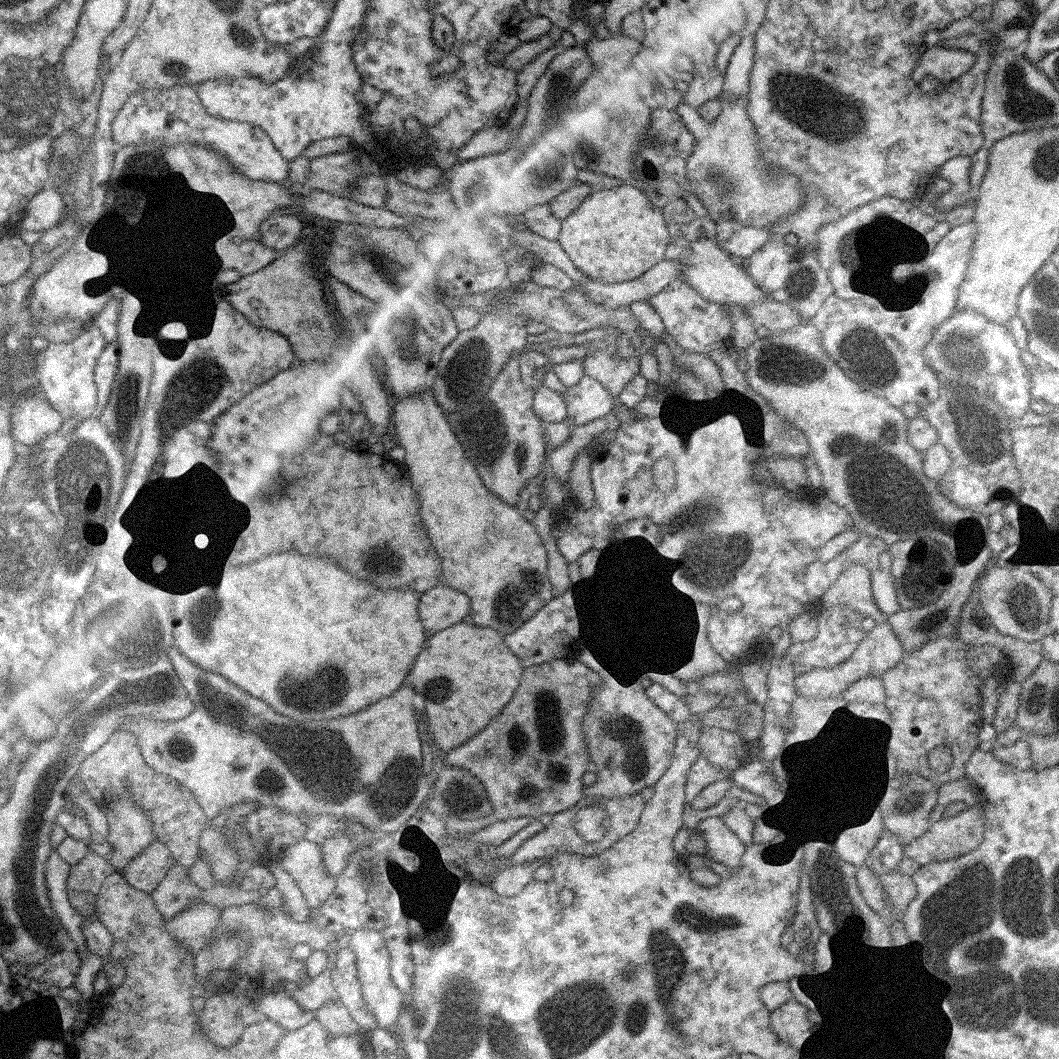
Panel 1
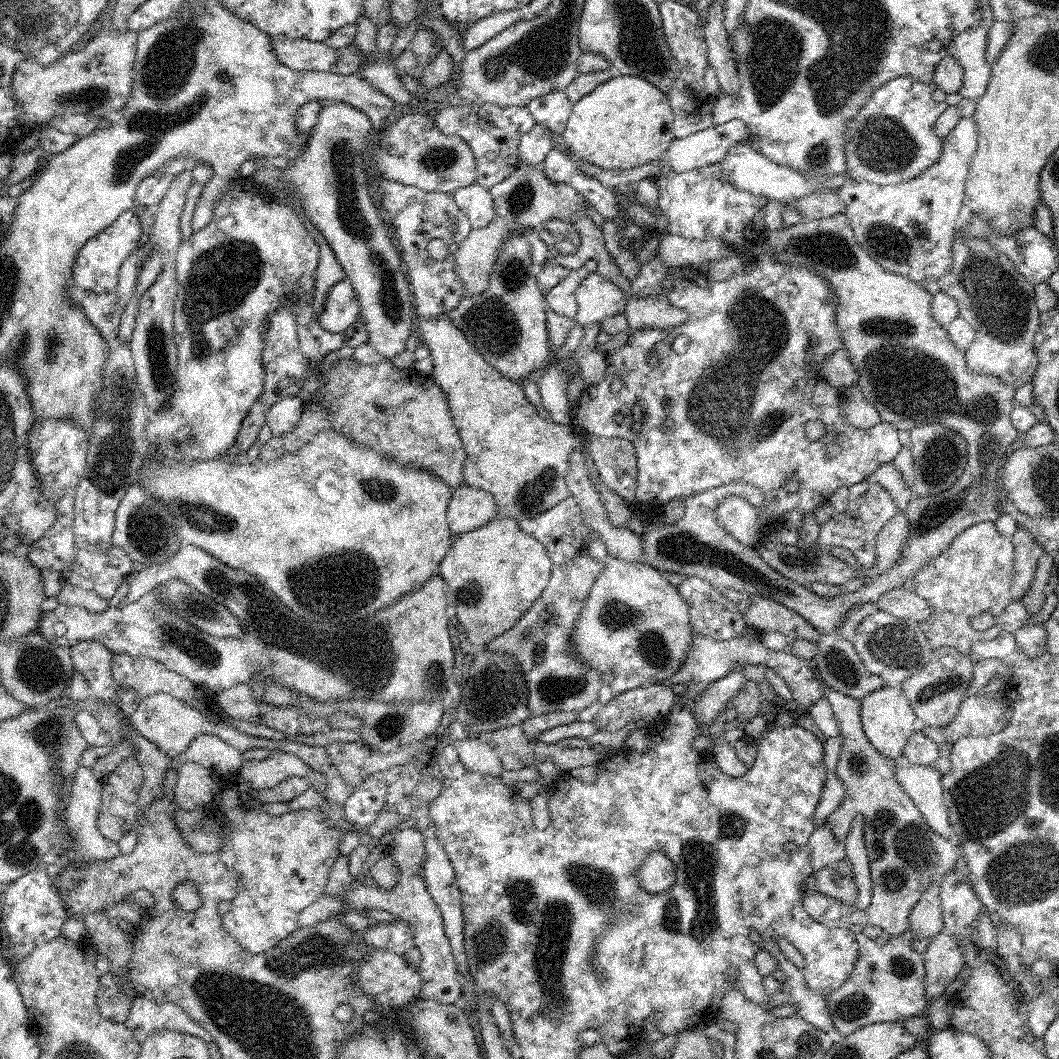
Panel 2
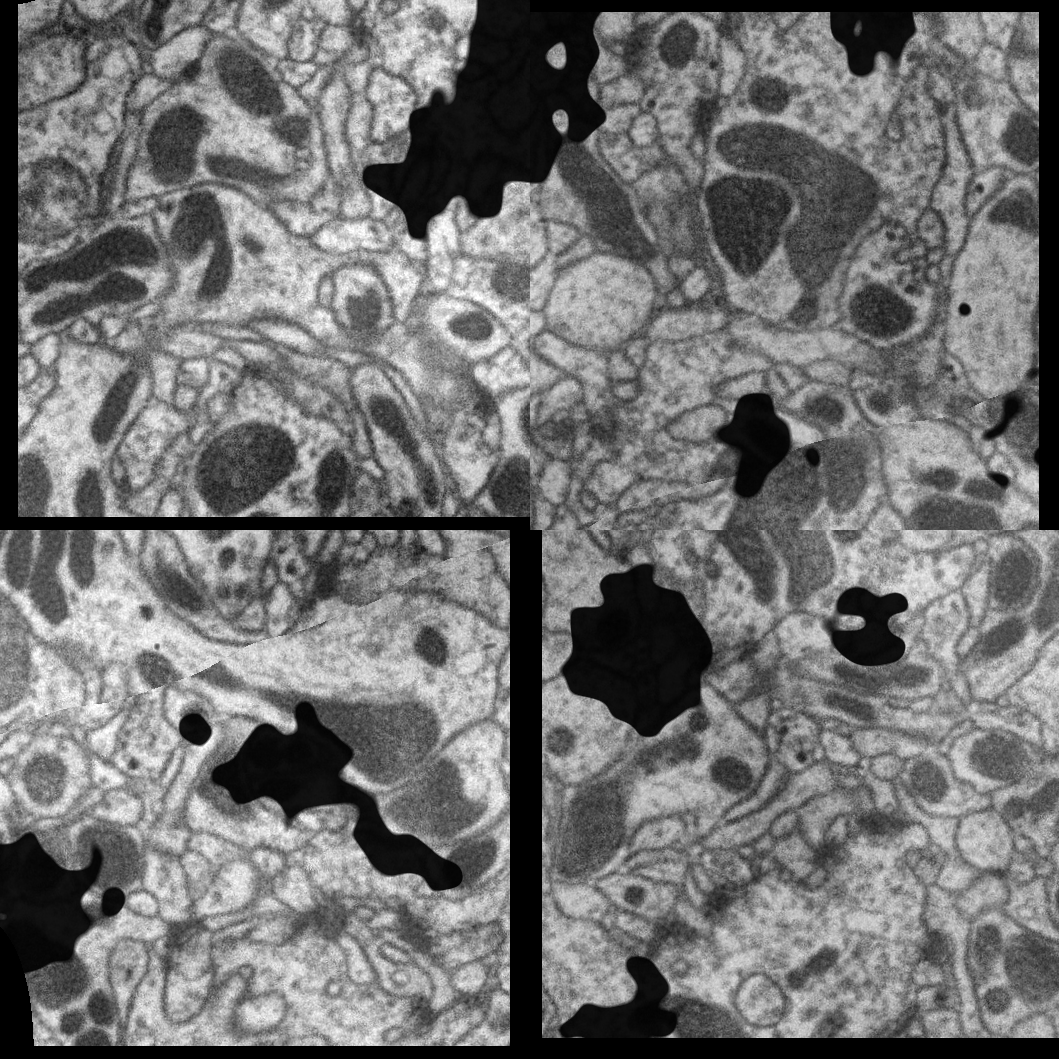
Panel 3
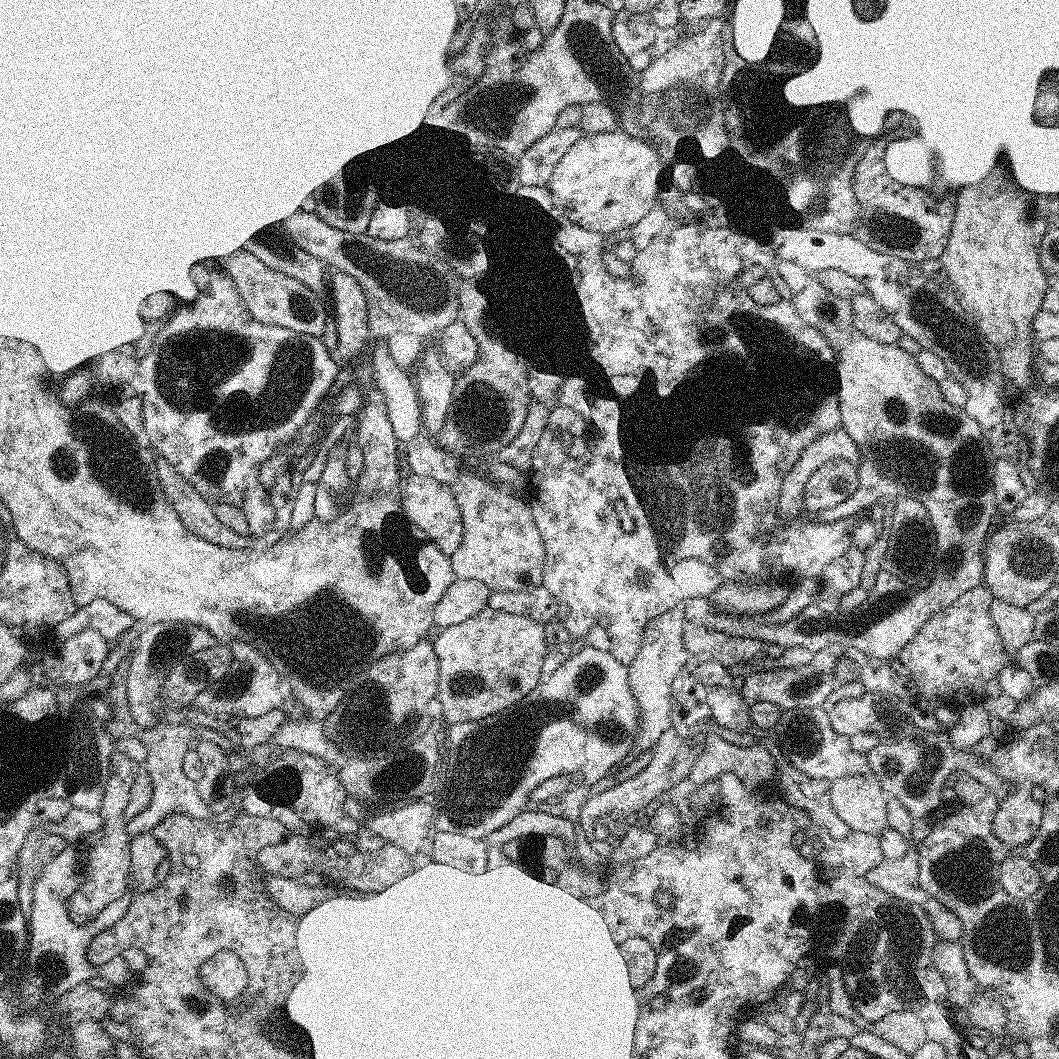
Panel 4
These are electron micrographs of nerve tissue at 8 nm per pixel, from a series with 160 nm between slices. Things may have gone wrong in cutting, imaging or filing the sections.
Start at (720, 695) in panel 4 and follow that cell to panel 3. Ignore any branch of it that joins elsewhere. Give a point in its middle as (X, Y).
(839, 750)

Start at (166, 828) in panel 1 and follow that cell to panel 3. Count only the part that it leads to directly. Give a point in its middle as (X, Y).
(217, 851)

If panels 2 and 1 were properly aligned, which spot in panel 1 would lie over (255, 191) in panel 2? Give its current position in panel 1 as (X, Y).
(226, 300)

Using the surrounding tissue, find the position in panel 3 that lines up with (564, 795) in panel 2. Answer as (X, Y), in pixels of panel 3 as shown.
(670, 931)

